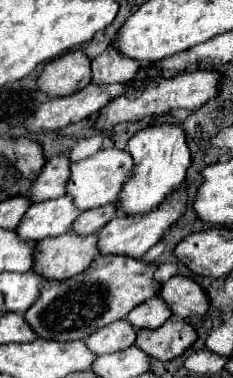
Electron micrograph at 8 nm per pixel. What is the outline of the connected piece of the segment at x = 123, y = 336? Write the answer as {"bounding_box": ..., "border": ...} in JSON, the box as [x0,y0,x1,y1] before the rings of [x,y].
{"bounding_box":[85,319,137,355],"border":[[[119,319],[117,323],[109,323],[109,327],[97,331],[97,335],[85,339],[85,343],[95,355],[105,355],[131,347],[135,343],[135,337],[137,331],[133,329],[133,325],[127,319]]]}

